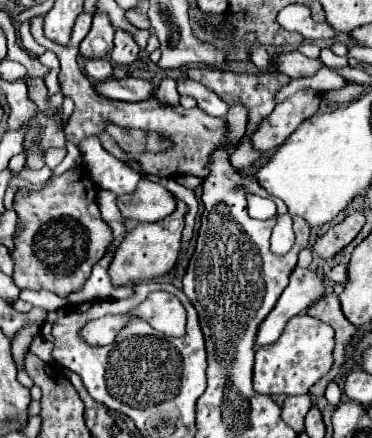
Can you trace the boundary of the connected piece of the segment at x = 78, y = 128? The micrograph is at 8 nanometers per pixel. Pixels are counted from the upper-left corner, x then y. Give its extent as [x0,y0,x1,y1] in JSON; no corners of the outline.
[31,17,227,177]

